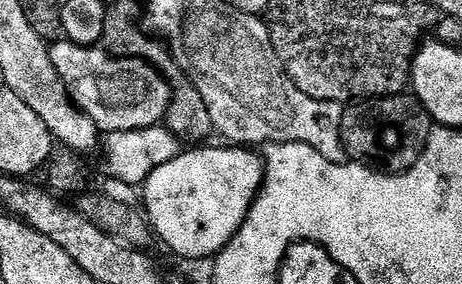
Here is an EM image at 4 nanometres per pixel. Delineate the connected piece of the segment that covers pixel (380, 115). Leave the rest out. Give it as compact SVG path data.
M402 93L399 95L387 95L384 99L373 99L370 103L365 103L362 107L352 108L351 113L346 114L344 123L342 125L342 145L345 147L346 156L354 163L363 163L367 167L372 167L382 173L404 173L409 168L416 165L419 161L422 151L425 149L425 142L429 139L429 132L431 130L431 118L426 111L424 105L420 100L409 93Z

